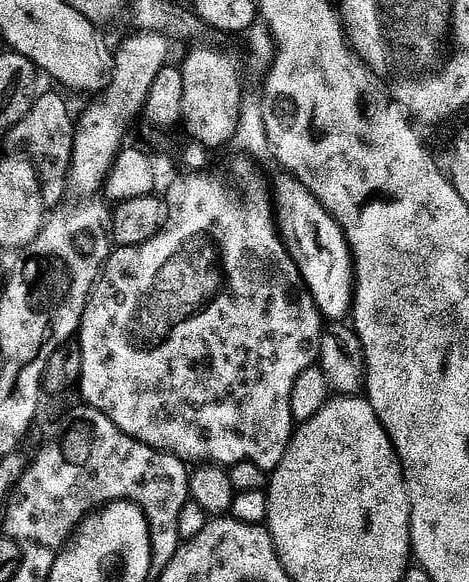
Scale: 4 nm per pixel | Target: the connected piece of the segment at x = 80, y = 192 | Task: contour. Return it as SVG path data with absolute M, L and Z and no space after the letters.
M156 33L135 34L113 53L109 81L99 100L94 100L79 115L74 129L74 149L70 163L69 191L78 198L94 198L103 191L108 174L126 140L126 123L143 115L148 90L156 82L156 74L167 67L172 44Z

